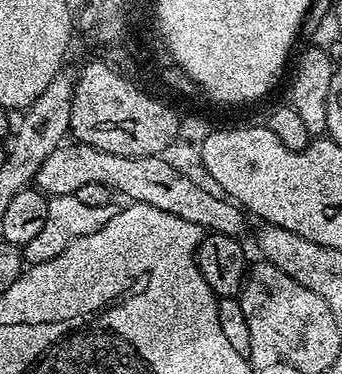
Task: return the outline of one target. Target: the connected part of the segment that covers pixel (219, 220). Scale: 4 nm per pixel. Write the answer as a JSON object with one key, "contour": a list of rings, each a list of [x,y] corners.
{"contour":[[[64,142],[57,150],[53,150],[53,154],[49,154],[49,158],[45,158],[45,162],[41,162],[41,168],[37,170],[33,184],[40,192],[53,197],[73,195],[89,182],[101,182],[109,186],[112,193],[119,195],[120,192],[121,195],[128,196],[128,201],[157,206],[159,210],[177,214],[187,222],[201,225],[207,232],[242,237],[243,227],[248,220],[244,209],[230,199],[216,194],[210,187],[202,188],[197,181],[190,178],[188,173],[179,172],[173,166],[169,166],[162,155],[122,156],[97,150],[88,144]]]}

